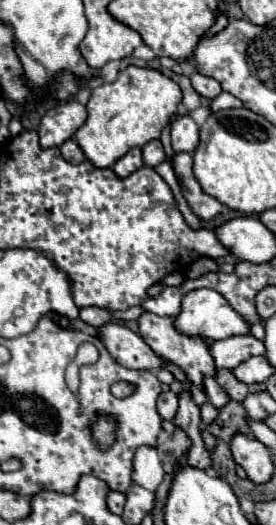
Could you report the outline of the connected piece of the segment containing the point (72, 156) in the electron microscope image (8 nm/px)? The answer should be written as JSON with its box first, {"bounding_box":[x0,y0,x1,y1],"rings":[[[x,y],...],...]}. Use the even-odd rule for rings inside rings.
{"bounding_box":[60,140,86,164],"rings":[[[66,140],[66,142],[60,146],[60,152],[62,152],[62,156],[64,156],[68,162],[72,162],[72,164],[80,164],[82,160],[86,160],[86,156],[84,156],[84,152],[80,150],[80,146],[76,144],[76,140]]]}

